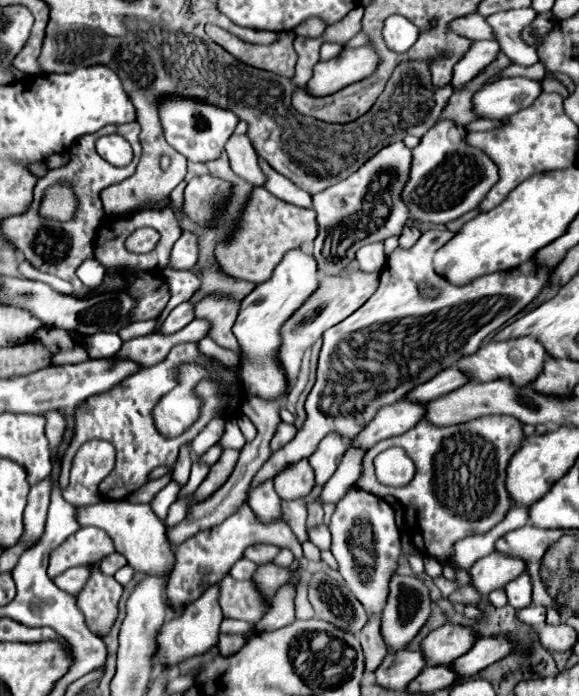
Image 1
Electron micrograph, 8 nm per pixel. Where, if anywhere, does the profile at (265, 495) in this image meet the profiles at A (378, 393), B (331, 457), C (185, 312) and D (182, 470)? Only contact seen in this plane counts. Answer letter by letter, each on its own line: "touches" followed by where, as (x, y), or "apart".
A: touches (262, 483)
B: apart
C: apart
D: apart

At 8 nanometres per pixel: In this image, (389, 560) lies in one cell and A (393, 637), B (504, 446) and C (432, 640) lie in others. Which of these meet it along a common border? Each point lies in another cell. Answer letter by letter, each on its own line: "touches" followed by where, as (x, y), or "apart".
A: touches (388, 592)
B: touches (371, 492)
C: apart

